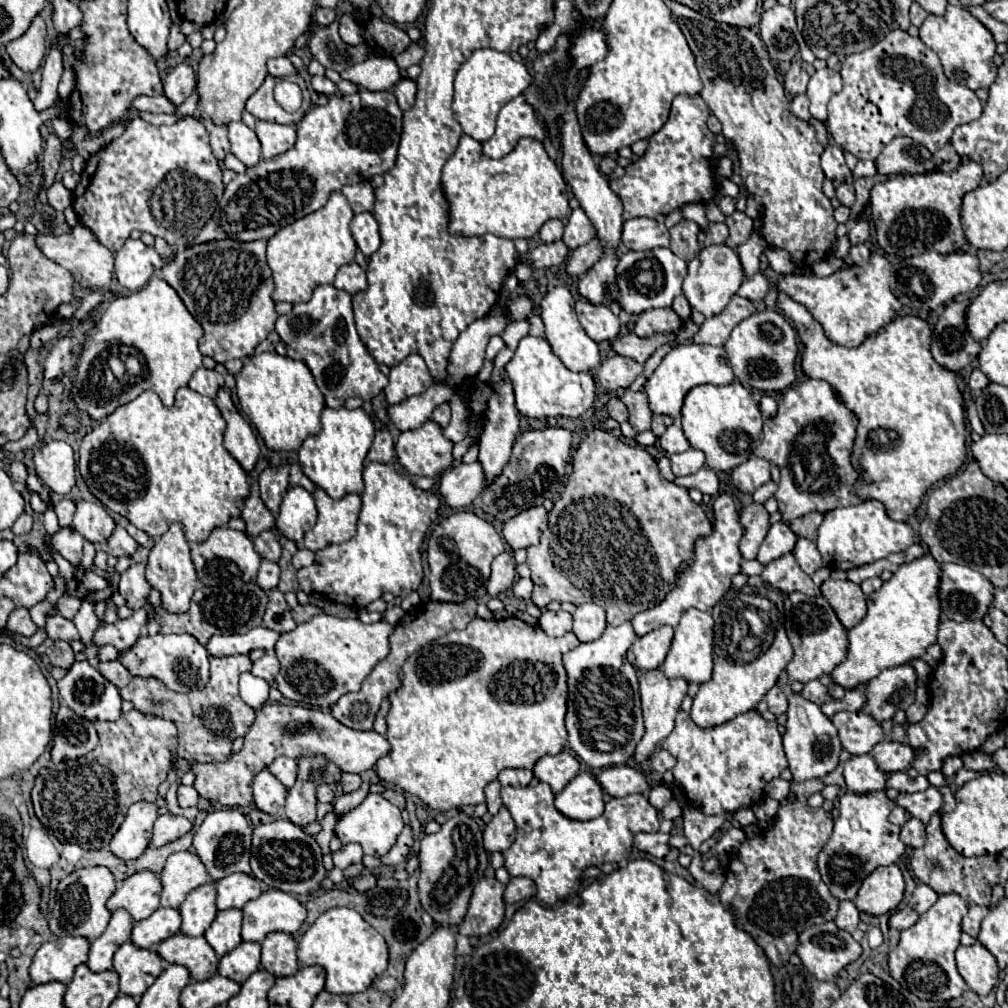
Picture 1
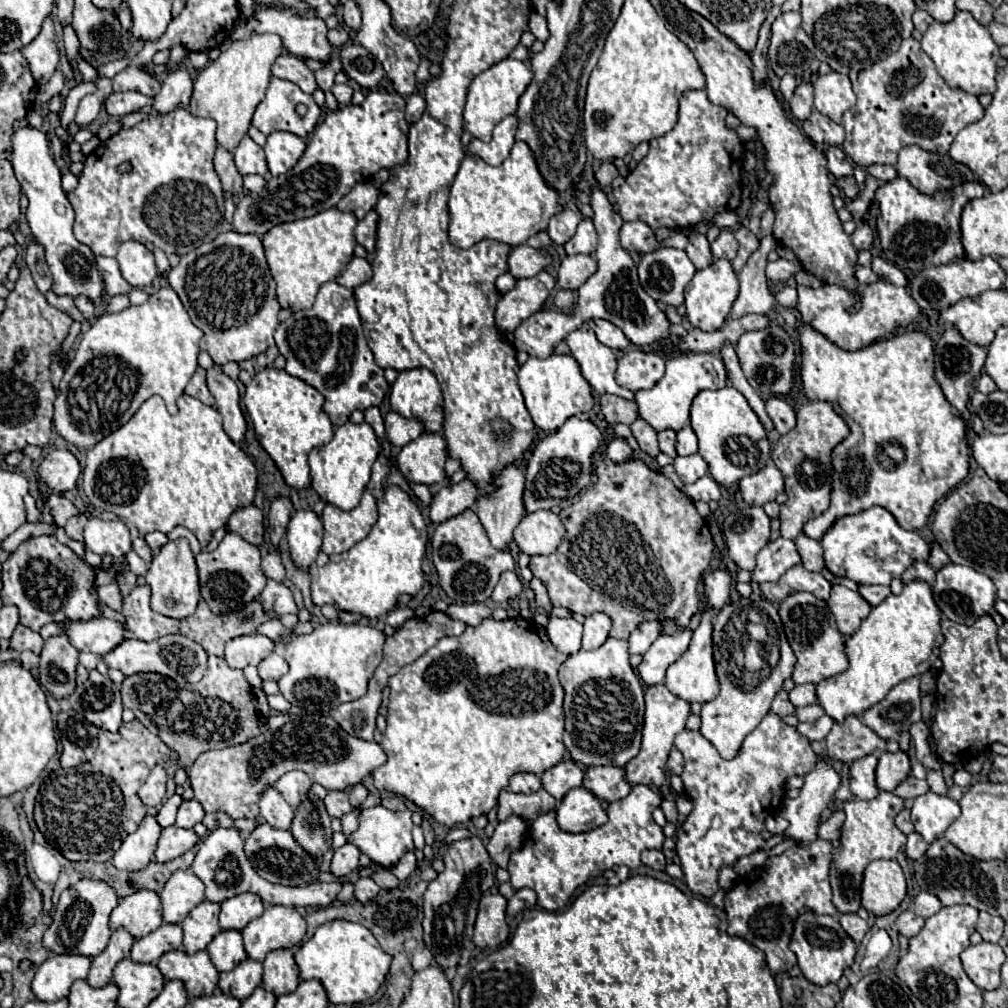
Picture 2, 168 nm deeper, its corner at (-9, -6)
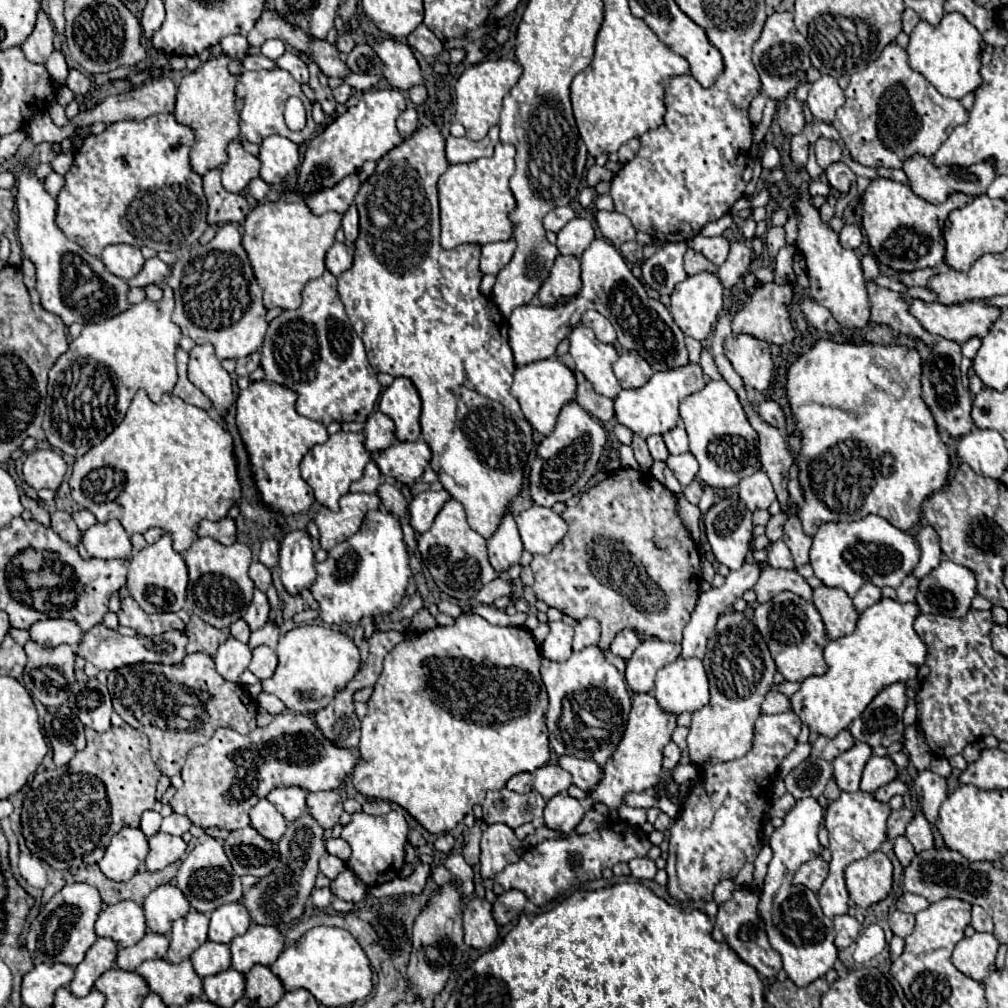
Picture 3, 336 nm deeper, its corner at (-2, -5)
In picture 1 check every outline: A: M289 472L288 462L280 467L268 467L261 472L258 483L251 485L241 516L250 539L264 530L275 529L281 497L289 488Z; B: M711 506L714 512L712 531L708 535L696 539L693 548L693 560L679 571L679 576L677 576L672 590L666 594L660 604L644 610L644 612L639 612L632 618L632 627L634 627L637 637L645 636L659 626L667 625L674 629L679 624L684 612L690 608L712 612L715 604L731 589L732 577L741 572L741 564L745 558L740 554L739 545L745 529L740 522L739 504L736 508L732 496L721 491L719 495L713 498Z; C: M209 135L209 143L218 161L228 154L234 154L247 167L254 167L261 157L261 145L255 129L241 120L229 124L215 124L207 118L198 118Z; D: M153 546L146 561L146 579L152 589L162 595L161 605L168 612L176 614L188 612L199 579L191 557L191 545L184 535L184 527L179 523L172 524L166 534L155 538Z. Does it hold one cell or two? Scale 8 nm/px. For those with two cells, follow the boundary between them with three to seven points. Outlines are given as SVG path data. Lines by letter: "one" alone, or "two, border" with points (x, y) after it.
A: two, border (258, 482), (261, 499), (276, 515)
B: one
C: two, border (227, 125), (227, 140), (231, 152)
D: one

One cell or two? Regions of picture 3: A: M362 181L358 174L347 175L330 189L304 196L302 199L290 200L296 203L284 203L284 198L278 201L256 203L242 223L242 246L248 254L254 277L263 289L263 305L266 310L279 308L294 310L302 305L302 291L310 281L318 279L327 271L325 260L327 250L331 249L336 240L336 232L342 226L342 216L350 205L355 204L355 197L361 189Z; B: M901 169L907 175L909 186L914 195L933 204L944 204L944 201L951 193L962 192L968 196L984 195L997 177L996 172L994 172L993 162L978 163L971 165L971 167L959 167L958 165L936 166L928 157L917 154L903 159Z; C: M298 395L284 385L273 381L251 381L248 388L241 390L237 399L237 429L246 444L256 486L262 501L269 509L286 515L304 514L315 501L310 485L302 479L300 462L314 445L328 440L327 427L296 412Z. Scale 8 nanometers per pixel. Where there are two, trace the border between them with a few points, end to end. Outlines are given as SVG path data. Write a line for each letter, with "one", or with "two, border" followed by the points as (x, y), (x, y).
A: two, border (302, 199), (315, 214), (329, 211), (342, 214)
B: one
C: one

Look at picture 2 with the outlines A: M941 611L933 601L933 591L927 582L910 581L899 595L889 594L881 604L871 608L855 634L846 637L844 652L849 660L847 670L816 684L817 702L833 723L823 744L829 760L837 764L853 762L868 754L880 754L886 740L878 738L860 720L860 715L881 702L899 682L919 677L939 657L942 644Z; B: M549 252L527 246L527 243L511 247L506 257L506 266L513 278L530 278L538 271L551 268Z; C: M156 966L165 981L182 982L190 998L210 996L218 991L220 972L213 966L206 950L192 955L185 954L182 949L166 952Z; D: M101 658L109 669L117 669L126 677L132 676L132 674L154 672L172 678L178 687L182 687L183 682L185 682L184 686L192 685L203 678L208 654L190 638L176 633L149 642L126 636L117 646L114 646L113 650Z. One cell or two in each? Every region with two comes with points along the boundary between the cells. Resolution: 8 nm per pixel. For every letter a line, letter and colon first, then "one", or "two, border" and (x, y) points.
A: two, border (859, 717), (848, 715), (842, 721), (833, 722)
B: one
C: one
D: one

